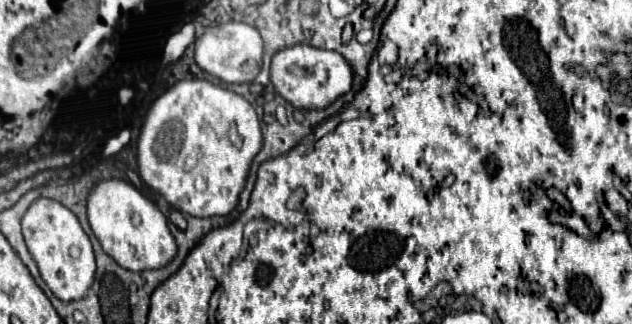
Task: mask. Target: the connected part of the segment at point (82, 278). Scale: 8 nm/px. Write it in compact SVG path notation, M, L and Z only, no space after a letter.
M38 198L30 204L22 218L22 234L26 246L34 256L38 270L48 284L48 288L60 300L80 300L86 296L90 284L94 282L96 260L88 234L82 230L76 214L52 198Z

